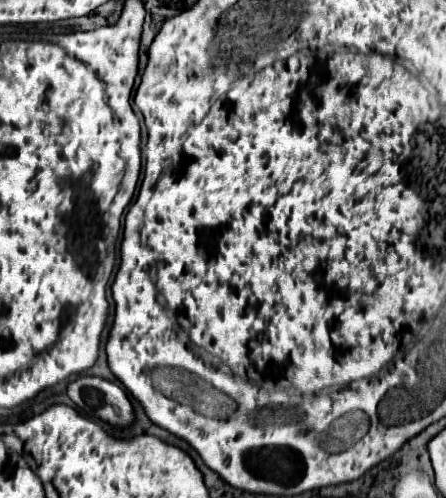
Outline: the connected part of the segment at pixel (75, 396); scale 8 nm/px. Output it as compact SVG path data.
M78 376L66 388L72 402L90 418L100 418L114 426L128 426L134 420L126 392L98 376Z

